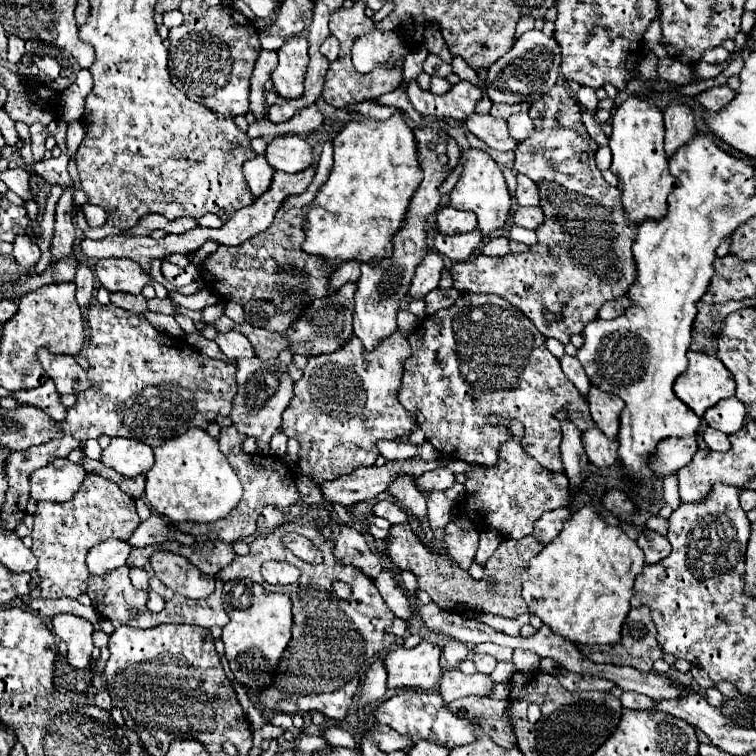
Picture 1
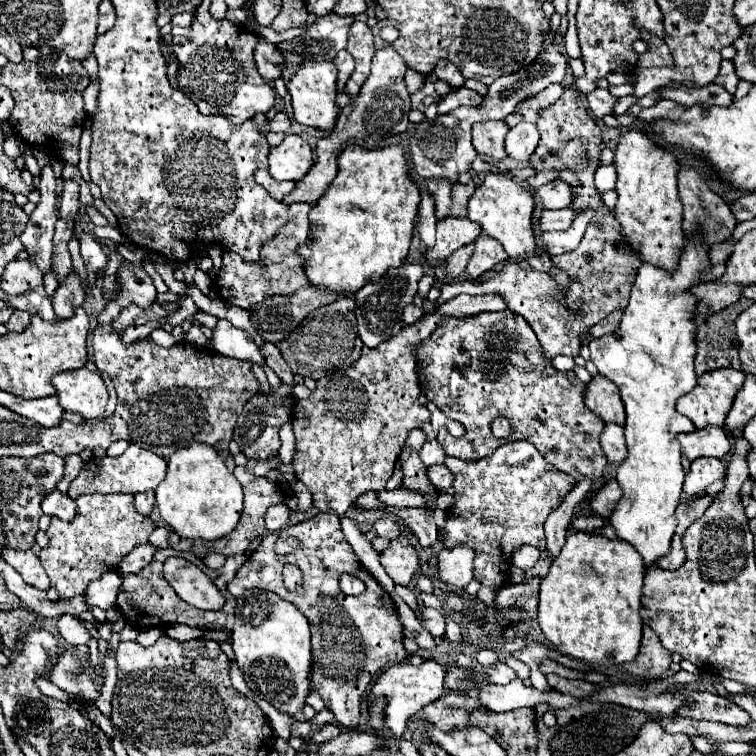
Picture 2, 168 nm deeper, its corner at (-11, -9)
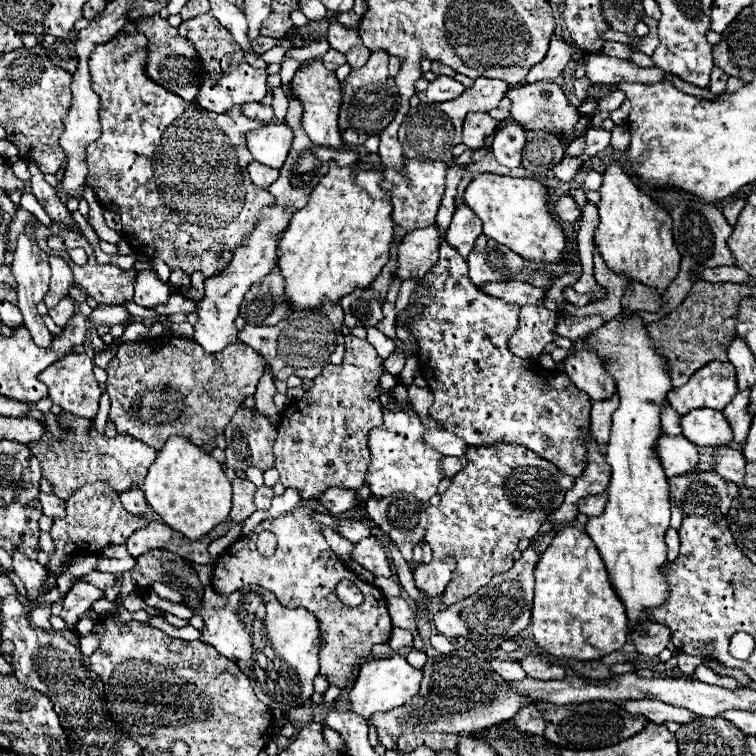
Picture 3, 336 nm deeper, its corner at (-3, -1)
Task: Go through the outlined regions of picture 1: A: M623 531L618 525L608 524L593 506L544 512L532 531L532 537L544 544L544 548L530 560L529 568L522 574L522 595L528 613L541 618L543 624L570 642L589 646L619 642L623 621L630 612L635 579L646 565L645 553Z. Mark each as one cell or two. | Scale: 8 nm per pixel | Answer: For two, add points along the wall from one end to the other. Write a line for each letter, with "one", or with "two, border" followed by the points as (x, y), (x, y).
A: two, border (573, 510), (570, 516), (562, 523), (562, 527), (557, 535), (544, 545)

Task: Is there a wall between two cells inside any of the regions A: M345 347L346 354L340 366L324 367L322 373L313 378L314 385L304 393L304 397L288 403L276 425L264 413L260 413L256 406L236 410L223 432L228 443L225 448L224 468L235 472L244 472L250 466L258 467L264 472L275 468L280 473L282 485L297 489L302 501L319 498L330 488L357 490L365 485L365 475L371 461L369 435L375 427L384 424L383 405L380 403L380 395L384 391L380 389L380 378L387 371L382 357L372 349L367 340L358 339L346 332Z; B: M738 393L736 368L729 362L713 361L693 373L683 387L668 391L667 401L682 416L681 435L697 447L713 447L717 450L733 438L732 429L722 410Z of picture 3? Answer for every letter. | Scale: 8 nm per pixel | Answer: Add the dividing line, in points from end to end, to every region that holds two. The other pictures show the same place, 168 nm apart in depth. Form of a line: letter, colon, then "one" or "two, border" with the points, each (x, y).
A: two, border (276, 425), (276, 435), (272, 446), (275, 467)
B: two, border (721, 411), (714, 408), (700, 407), (689, 410), (682, 416)

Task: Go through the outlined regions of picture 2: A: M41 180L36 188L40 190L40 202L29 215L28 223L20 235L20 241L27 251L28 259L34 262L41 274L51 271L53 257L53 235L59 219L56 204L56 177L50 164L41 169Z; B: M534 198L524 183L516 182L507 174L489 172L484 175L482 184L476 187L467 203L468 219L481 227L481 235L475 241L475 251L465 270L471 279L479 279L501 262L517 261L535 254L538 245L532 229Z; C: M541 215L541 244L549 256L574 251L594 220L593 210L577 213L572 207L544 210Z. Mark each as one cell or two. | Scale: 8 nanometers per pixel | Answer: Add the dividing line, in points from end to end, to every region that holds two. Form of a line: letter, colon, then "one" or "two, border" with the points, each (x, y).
A: one
B: two, border (481, 232), (485, 232), (495, 238), (510, 260)
C: two, border (577, 213), (568, 228), (543, 232)

